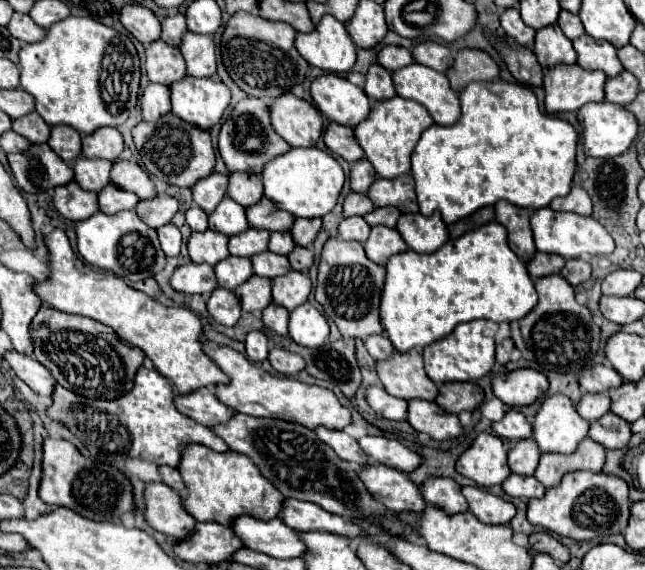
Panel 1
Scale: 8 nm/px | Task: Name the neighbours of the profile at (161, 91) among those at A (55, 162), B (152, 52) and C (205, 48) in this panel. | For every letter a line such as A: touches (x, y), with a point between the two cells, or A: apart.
A: apart
B: touches (159, 83)
C: apart

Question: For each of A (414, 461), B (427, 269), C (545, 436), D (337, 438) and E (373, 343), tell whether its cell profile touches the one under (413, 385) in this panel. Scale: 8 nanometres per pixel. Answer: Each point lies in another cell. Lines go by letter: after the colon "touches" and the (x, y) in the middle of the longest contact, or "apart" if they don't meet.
A: apart
B: touches (408, 350)
C: apart
D: apart
E: touches (385, 358)

